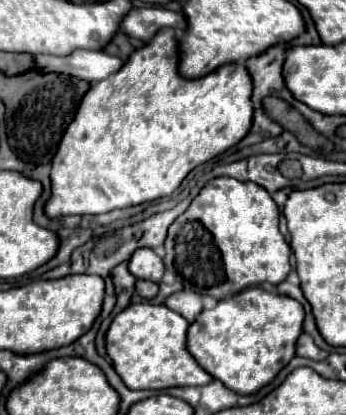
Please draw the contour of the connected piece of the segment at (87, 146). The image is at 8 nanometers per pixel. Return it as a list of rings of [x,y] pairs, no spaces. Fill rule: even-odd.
[[[166,27],[166,29],[158,31],[156,37],[150,43],[146,43],[142,49],[134,51],[118,73],[114,73],[108,79],[102,79],[102,81],[98,81],[90,87],[90,91],[84,95],[84,99],[82,99],[82,103],[76,111],[74,121],[70,123],[70,127],[66,129],[66,133],[64,133],[60,145],[58,145],[58,155],[54,155],[54,159],[52,159],[52,173],[50,173],[52,197],[46,203],[46,215],[50,219],[66,217],[66,215],[100,215],[100,213],[110,213],[114,209],[126,209],[126,207],[134,207],[134,205],[140,205],[140,203],[146,203],[146,201],[168,197],[180,187],[180,183],[184,181],[184,177],[192,169],[196,169],[198,165],[202,165],[202,163],[210,161],[212,157],[224,153],[226,149],[234,147],[236,143],[240,143],[250,133],[252,117],[254,117],[252,79],[242,61],[240,61],[240,64],[223,65],[204,77],[190,79],[190,81],[178,73],[178,63],[180,63],[180,43],[174,35],[174,29]]]

